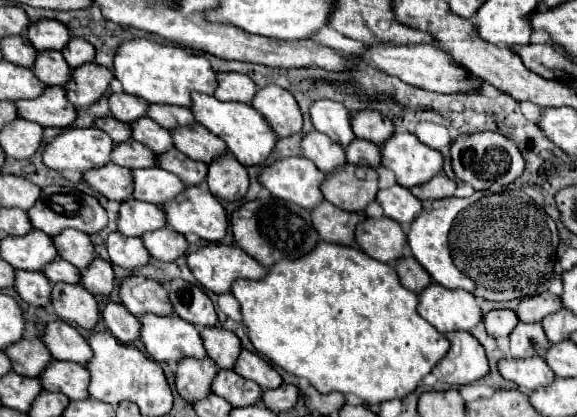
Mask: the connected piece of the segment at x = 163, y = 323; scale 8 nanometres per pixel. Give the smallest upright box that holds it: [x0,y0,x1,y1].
[140,312,206,362]

